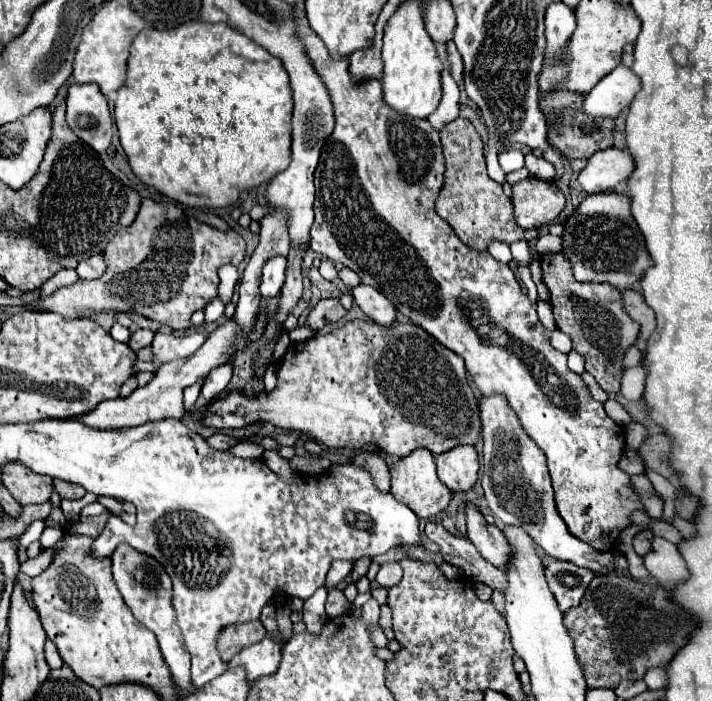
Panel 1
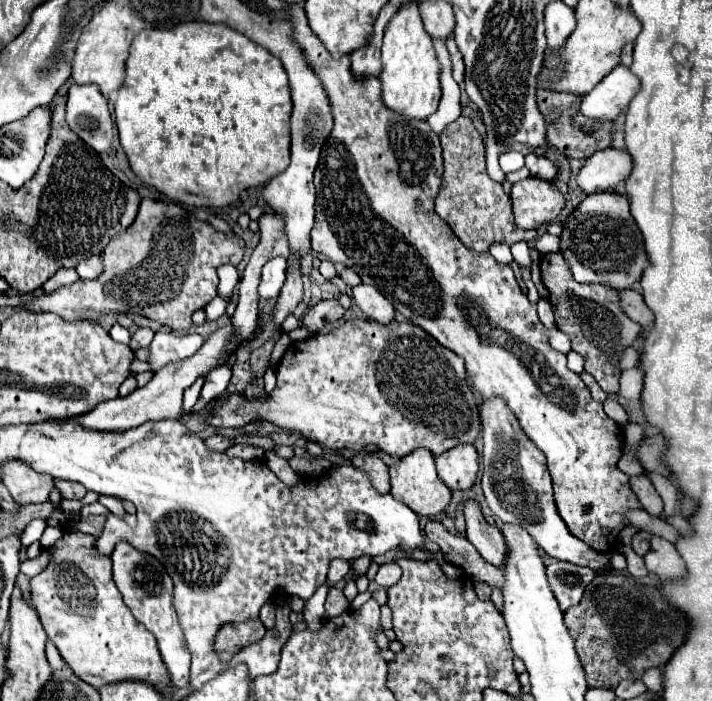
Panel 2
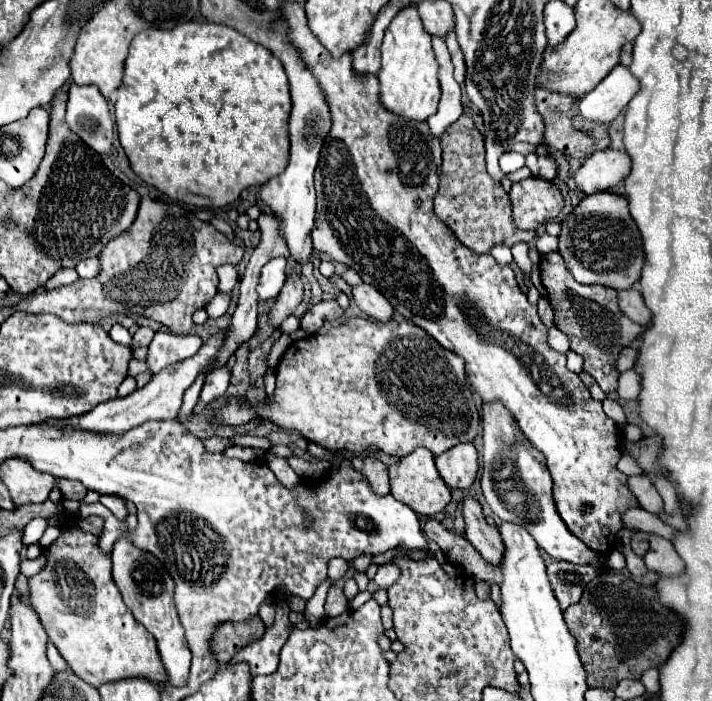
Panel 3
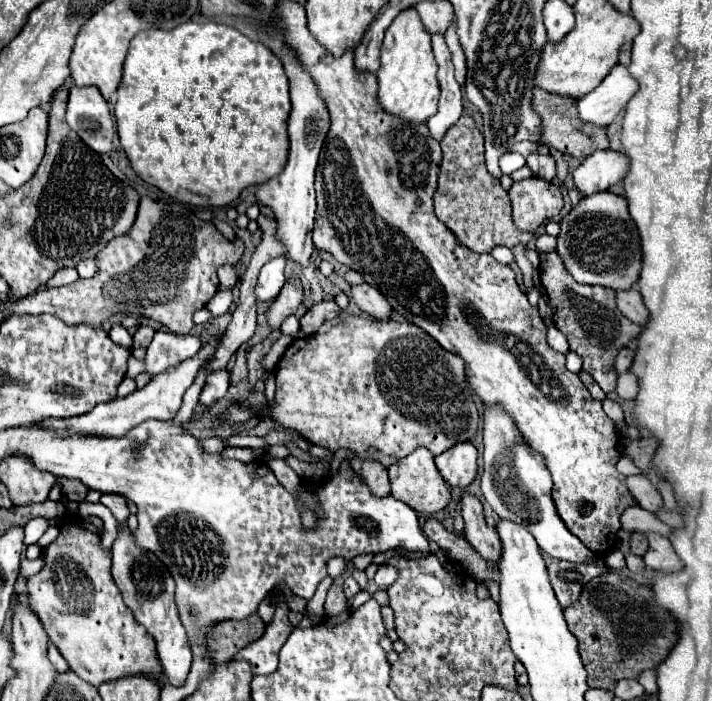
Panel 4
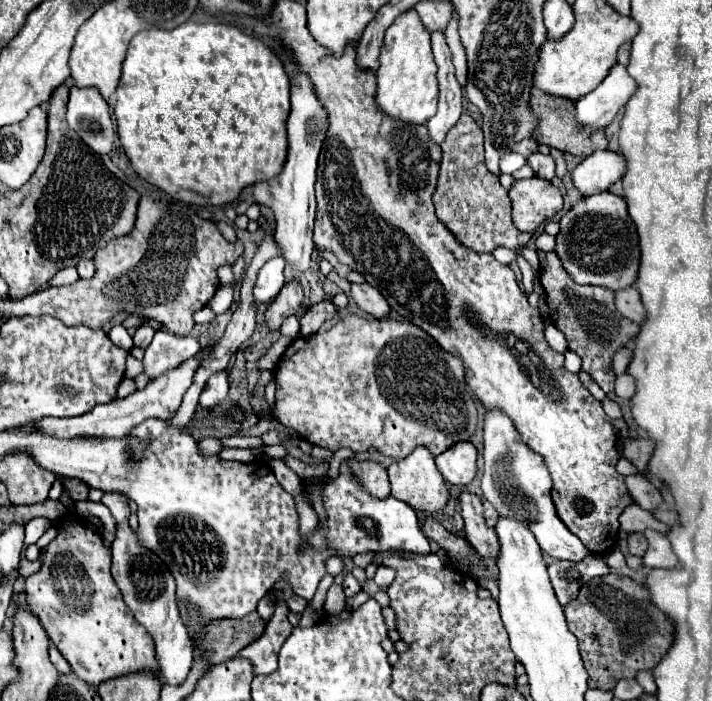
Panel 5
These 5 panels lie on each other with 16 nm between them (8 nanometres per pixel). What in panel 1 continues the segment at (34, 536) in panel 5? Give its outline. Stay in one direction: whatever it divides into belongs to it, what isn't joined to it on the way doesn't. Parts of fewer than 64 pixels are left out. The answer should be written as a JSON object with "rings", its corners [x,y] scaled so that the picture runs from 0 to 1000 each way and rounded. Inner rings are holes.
{"rings":[[[58,740],[46,743],[27,766],[28,779],[38,783],[45,773],[56,769],[63,753],[63,743]]]}

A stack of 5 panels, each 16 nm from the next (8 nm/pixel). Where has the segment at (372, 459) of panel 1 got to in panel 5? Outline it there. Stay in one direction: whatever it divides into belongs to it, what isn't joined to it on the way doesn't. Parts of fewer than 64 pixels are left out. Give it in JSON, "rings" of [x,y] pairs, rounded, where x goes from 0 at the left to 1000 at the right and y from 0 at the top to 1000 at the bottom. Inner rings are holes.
{"rings":[[[489,659],[492,670],[500,676],[500,685],[514,696],[522,710],[545,710],[548,708],[548,688],[542,670],[528,659]]]}

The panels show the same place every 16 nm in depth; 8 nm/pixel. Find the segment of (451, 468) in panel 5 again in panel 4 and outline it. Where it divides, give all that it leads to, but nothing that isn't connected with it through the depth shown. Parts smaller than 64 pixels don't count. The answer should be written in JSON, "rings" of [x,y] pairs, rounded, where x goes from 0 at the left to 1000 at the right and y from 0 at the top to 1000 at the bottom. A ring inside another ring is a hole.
{"rings":[[[646,631],[612,650],[612,665],[632,693],[654,696],[669,679],[669,639],[663,631]]]}

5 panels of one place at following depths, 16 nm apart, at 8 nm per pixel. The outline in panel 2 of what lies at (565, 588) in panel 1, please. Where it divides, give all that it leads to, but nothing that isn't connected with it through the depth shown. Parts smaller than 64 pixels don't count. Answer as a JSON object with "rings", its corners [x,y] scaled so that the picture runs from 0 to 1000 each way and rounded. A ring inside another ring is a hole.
{"rings":[[[781,799],[767,810],[767,822],[770,822],[772,839],[787,862],[787,870],[792,873],[801,864],[815,859],[820,839],[837,822],[837,813],[831,813],[826,807],[809,807],[801,802]]]}

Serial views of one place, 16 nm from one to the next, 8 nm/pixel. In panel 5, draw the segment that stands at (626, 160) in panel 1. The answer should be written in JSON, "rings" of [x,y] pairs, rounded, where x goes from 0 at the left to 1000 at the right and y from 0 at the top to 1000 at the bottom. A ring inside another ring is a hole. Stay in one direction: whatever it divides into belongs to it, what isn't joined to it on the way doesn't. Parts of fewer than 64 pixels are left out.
{"rings":[[[837,214],[803,243],[803,262],[817,280],[851,274],[876,251],[876,225],[868,217]]]}

